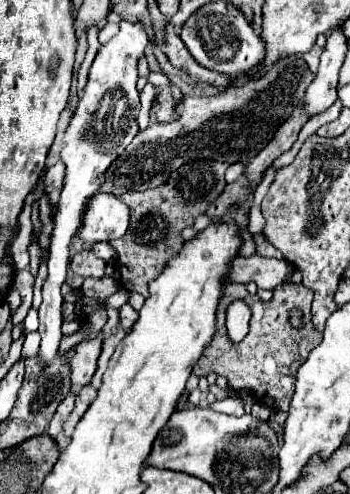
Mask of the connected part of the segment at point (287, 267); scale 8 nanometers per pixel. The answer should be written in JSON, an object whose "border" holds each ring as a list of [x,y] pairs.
{"border":[[[257,253],[251,257],[237,257],[231,261],[227,283],[255,281],[261,289],[275,289],[285,281],[285,275],[293,271],[293,265],[279,259],[265,259]]]}

